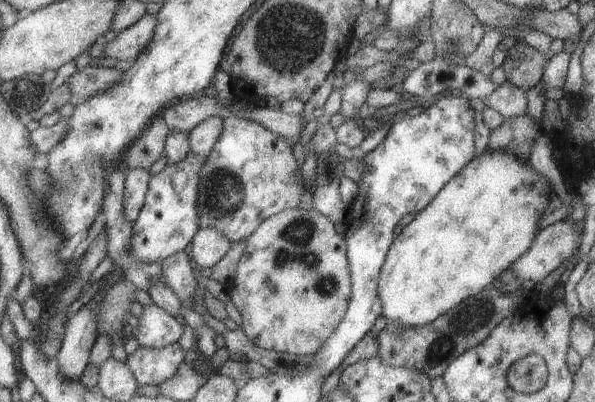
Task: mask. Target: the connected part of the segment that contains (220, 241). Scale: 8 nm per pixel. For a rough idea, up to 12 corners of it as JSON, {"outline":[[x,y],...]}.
{"outline":[[215,227],[197,230],[191,259],[201,268],[219,263],[232,242]]}

